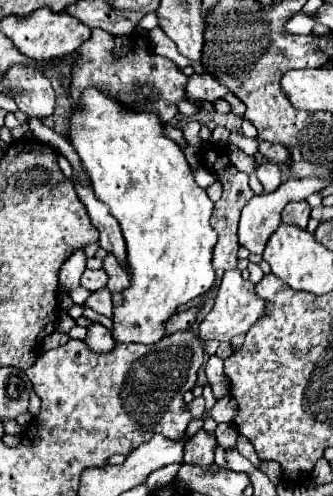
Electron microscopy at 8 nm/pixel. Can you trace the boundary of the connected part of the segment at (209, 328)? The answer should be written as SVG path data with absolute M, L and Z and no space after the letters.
M237 268L227 270L223 274L223 282L221 282L221 288L217 292L213 310L199 324L199 338L201 340L227 342L233 336L237 336L241 332L247 332L259 320L261 314L263 314L263 300L255 294L255 284L249 282L249 280L243 280L241 272Z

